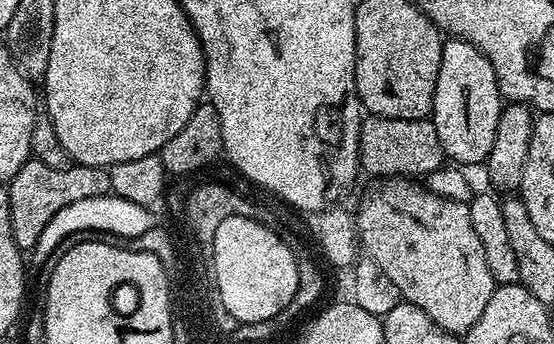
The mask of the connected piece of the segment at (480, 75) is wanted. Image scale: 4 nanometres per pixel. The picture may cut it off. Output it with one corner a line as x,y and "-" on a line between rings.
445,40
430,114
445,158
464,167
484,163
494,144
501,110
502,94
490,58
468,41

